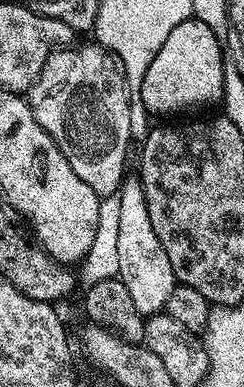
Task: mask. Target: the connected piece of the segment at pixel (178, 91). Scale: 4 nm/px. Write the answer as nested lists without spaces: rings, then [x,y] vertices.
[[[191,19],[174,28],[156,59],[152,59],[148,75],[144,75],[144,107],[148,113],[182,113],[185,109],[198,109],[213,101],[214,104],[221,102],[227,66],[227,62],[222,61],[222,44],[208,23]]]

